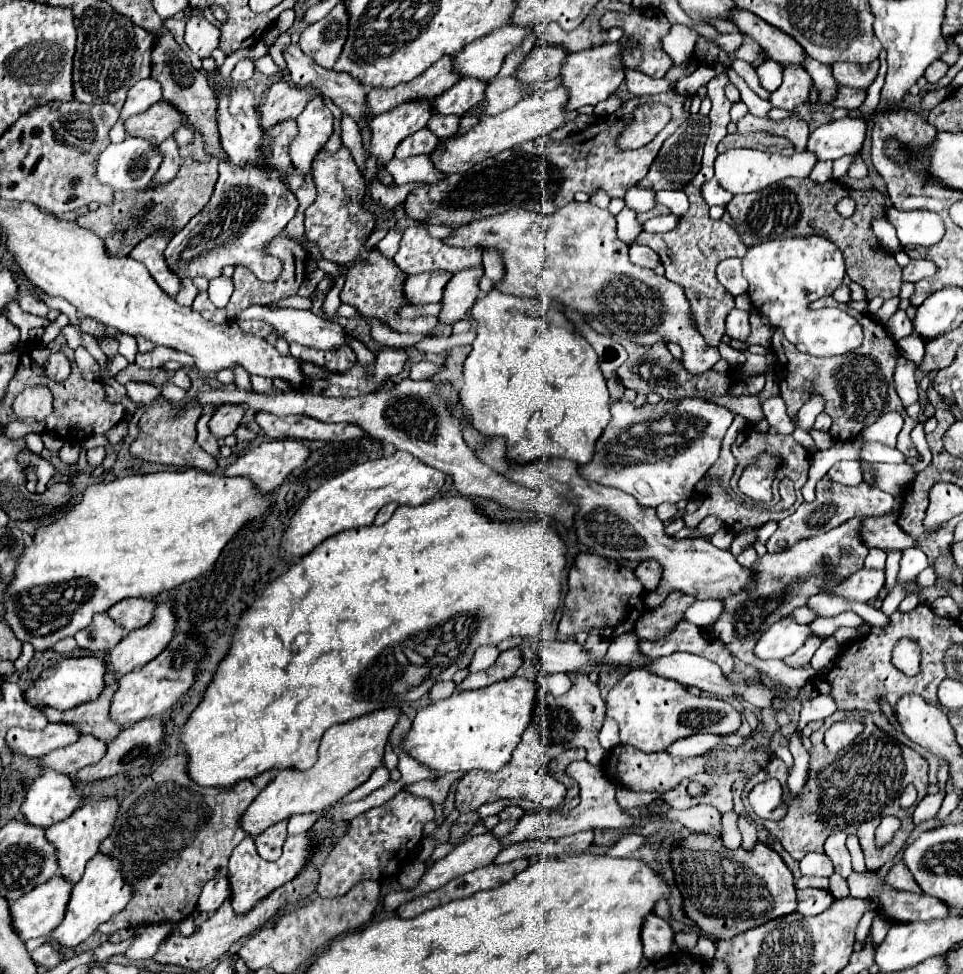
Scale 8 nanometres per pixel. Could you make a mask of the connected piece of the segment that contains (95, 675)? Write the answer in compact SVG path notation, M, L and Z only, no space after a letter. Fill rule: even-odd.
M69 657L69 659L61 659L55 665L51 665L49 669L45 669L41 673L41 677L25 691L25 699L35 705L35 707L43 707L43 705L51 705L55 709L73 709L81 703L93 701L101 695L101 691L105 689L105 681L103 677L107 675L107 663L103 657Z

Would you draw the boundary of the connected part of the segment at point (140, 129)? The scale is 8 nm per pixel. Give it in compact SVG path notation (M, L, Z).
M163 99L149 107L145 113L133 115L125 121L125 131L129 135L157 143L171 137L179 127L185 127L185 119L181 119L181 115L177 115L177 111L173 111L173 107L169 107L169 103Z

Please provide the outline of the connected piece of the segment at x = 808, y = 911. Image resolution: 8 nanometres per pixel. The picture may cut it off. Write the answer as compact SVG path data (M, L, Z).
M799 889L797 891L797 911L801 915L819 915L821 911L825 911L825 907L833 905L833 895L829 895L829 891L825 889Z

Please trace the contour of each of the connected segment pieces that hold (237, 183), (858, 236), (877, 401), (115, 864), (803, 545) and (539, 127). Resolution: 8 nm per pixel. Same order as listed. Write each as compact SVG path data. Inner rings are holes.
M287 119L263 131L261 161L235 165L231 159L219 161L219 179L209 203L181 231L175 233L165 249L165 259L171 271L185 277L219 277L225 265L249 267L261 281L275 281L283 271L283 261L267 253L269 239L275 239L285 225L297 215L297 197L289 191L287 177L295 167L287 147L297 135L297 121ZM277 171L277 175L273 175Z
M789 177L789 179L781 179L767 191L751 193L751 195L735 195L727 205L727 211L737 227L741 241L747 247L763 241L771 241L771 239L809 237L815 233L831 239L843 251L843 257L847 263L847 275L855 283L867 289L867 299L873 299L873 297L891 299L901 291L903 269L897 265L895 257L877 243L877 237L873 235L873 229L871 229L871 221L875 217L881 217L883 211L887 211L885 207L887 197L879 191L857 191L855 213L851 217L841 217L835 205L841 199L847 199L851 195L853 191L849 191L837 179L831 179L821 185L811 179Z
M869 315L863 317L863 331L865 339L857 351L851 351L847 355L839 357L813 357L813 355L803 355L793 347L783 337L783 331L777 329L771 341L771 349L775 353L775 375L779 381L781 397L787 403L787 415L793 421L797 411L811 399L811 389L817 389L817 393L825 399L825 413L831 415L833 425L829 429L833 439L855 439L867 425L875 423L883 413L887 411L897 411L903 419L905 425L899 433L897 439L897 449L905 453L907 457L919 455L909 433L915 427L915 421L905 413L905 407L895 391L895 381L893 381L893 371L897 365L897 347L889 345L885 339L877 337L875 331L885 331L881 323L871 319Z
M99 851L87 863L81 881L73 887L73 893L71 893L71 899L67 905L67 913L65 913L65 919L61 921L61 925L47 937L27 941L25 947L27 947L27 951L35 951L45 941L57 941L63 947L75 947L81 941L85 941L101 923L105 923L107 919L111 919L113 915L123 911L125 905L129 903L129 899L133 899L133 885L129 885L129 879L125 879L125 873L121 871L121 859L113 859L111 855L109 857L101 855L101 851Z
M867 517L849 519L843 525L809 539L803 539L801 543L783 549L781 553L763 555L751 569L755 571L755 585L749 589L743 589L741 593L729 595L725 599L725 611L721 613L719 621L713 625L715 635L729 647L729 651L739 657L743 663L755 667L757 671L769 675L771 681L787 687L787 689L801 689L805 683L809 683L815 677L813 669L789 669L781 661L761 661L755 657L753 647L761 633L771 627L775 621L787 617L795 607L805 605L805 601L815 595L819 589L831 589L841 579L853 575L863 567L863 559L869 553L865 543L861 543L861 535L857 535L857 527Z
M557 87L553 91L535 91L533 95L519 101L515 107L495 115L495 117L481 117L479 125L473 127L469 133L453 139L445 151L433 151L431 159L439 171L449 173L461 173L473 167L473 163L479 163L483 159L489 159L505 149L511 149L515 145L521 145L525 141L533 141L541 135L549 135L551 131L563 127L567 123L567 99L569 89Z

